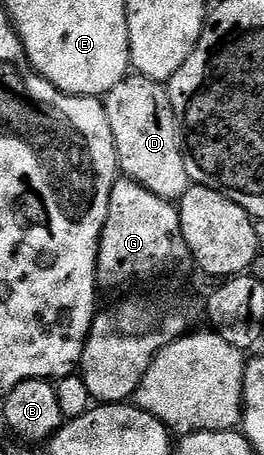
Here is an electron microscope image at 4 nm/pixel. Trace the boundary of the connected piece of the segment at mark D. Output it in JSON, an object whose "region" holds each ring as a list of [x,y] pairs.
{"region":[[[139,74],[125,76],[104,100],[104,109],[110,118],[114,134],[116,162],[125,177],[141,184],[158,198],[179,202],[186,194],[190,181],[184,161],[185,145],[176,112],[168,97],[167,87],[161,81],[148,80]]]}

